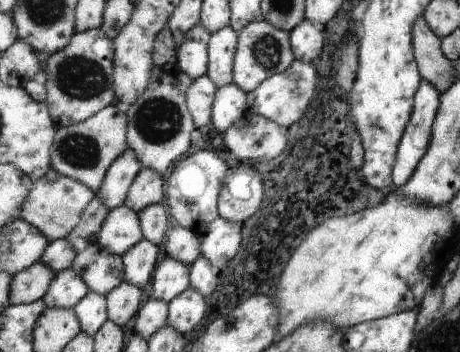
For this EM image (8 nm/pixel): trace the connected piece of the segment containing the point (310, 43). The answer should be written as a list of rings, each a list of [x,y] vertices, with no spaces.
[[[304,19],[294,30],[289,32],[291,49],[295,58],[302,62],[314,62],[324,46],[323,29]]]

